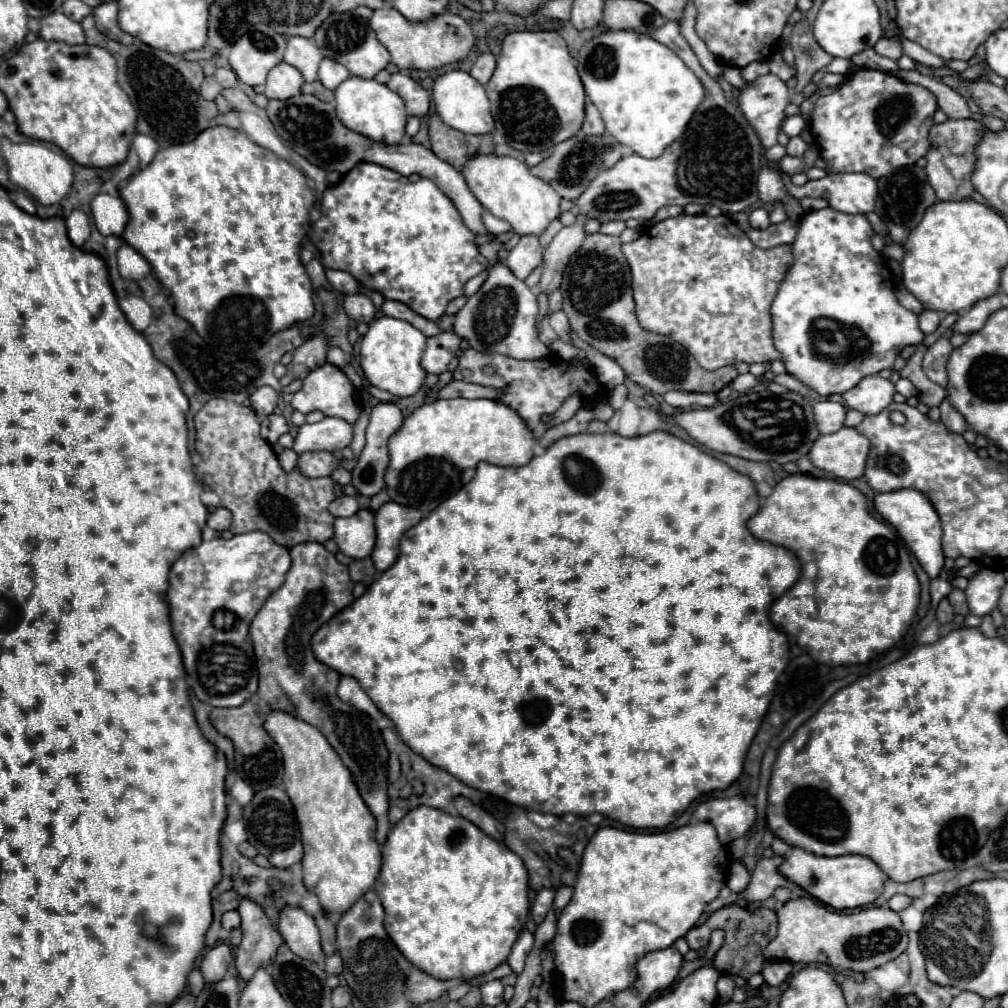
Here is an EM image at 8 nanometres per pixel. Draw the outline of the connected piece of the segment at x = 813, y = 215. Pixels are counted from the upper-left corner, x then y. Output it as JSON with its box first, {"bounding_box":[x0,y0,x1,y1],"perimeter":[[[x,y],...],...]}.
{"bounding_box":[772,207,924,397],"perimeter":[[[830,207],[806,211],[792,243],[794,261],[772,301],[772,339],[776,351],[782,355],[786,373],[824,397],[846,393],[864,377],[890,369],[904,347],[918,345],[924,339],[924,333],[918,327],[918,315],[898,303],[892,275],[884,265],[884,257],[872,247],[872,237],[874,229],[866,215],[846,215]]]}

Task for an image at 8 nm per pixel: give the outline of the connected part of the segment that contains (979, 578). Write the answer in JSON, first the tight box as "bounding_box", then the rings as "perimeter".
{"bounding_box":[964,569,1006,617],"perimeter":[[[992,569],[978,571],[970,579],[970,583],[964,591],[970,613],[974,613],[978,617],[984,617],[984,615],[992,613],[998,605],[998,597],[1000,597],[1000,591],[1002,591],[1004,583],[1006,583],[1006,579],[1000,571],[992,571]]]}

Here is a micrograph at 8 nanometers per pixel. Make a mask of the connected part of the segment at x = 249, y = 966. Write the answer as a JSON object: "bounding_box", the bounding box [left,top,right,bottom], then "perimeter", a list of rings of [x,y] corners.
{"bounding_box":[236,897,282,979],"perimeter":[[[244,897],[238,913],[242,917],[242,943],[236,951],[236,971],[242,979],[250,979],[256,969],[270,965],[278,945],[282,943],[276,927],[266,917],[264,909],[254,899]]]}

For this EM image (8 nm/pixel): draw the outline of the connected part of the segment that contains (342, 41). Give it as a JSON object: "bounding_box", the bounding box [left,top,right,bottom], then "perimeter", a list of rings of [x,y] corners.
{"bounding_box":[312,13,390,79],"perimeter":[[[352,13],[330,15],[318,27],[318,31],[314,33],[312,39],[314,39],[314,43],[318,45],[318,49],[322,51],[324,57],[342,63],[350,71],[350,75],[354,75],[354,77],[372,79],[378,71],[382,71],[390,63],[390,53],[386,51],[384,45],[380,45],[380,41],[376,39],[374,31],[368,25],[368,21],[364,21],[362,17],[356,17]]]}

